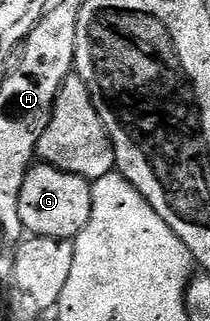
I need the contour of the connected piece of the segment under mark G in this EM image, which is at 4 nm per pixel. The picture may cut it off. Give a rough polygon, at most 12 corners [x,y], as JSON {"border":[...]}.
{"border":[[30,166],[19,196],[30,235],[72,240],[90,179]]}

